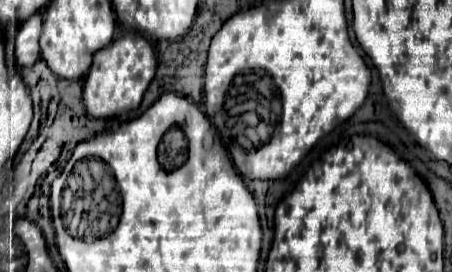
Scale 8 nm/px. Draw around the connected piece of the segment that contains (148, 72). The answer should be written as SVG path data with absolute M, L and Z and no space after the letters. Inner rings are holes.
M129 35L115 39L95 53L93 65L85 79L83 99L91 117L113 117L123 111L137 109L145 89L149 87L157 69L157 55L153 45L143 35Z

